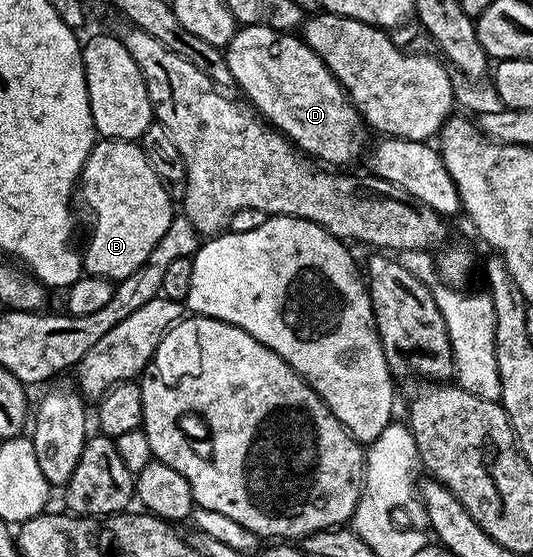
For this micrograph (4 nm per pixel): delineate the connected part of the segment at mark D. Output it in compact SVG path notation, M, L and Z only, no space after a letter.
M245 25L237 28L234 39L230 39L230 43L226 46L226 56L228 58L228 66L230 67L230 75L234 75L238 89L241 89L246 96L252 100L251 108L267 124L271 125L273 129L279 131L301 154L309 153L312 157L317 157L320 161L325 161L325 166L328 167L348 167L351 161L356 161L360 157L360 152L364 149L364 133L366 134L365 126L362 124L362 118L357 109L348 100L348 95L344 88L338 83L338 79L326 67L326 63L322 63L322 59L313 49L307 45L295 32L289 31L287 33L280 33L277 29L270 27L262 27L261 25Z

